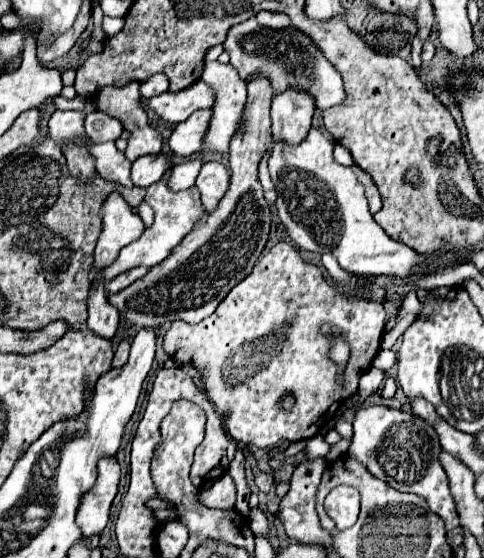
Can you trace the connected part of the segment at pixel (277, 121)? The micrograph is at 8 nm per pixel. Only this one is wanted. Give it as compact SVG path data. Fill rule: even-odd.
M286 91L272 101L272 139L298 145L310 131L314 99L306 91Z

